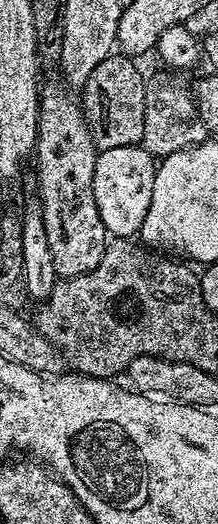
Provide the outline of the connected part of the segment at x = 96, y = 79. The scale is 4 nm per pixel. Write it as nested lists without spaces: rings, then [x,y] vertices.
[[[110,55],[95,67],[90,78],[86,81],[83,92],[80,94],[81,107],[85,110],[85,122],[89,125],[91,139],[97,144],[98,150],[140,145],[143,139],[143,107],[145,106],[147,81],[146,78],[141,78],[137,65],[138,62],[128,56]]]

